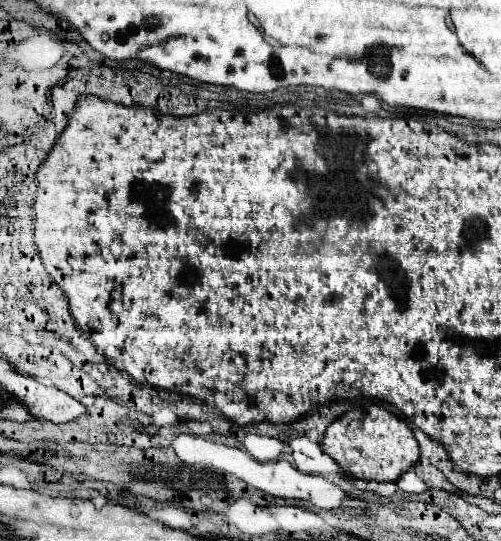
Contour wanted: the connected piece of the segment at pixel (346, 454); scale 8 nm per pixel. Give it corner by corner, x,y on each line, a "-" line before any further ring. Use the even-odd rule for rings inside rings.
376,404
348,410
328,426
320,446
346,474
364,482
396,482
418,462
418,442
412,430
392,412

